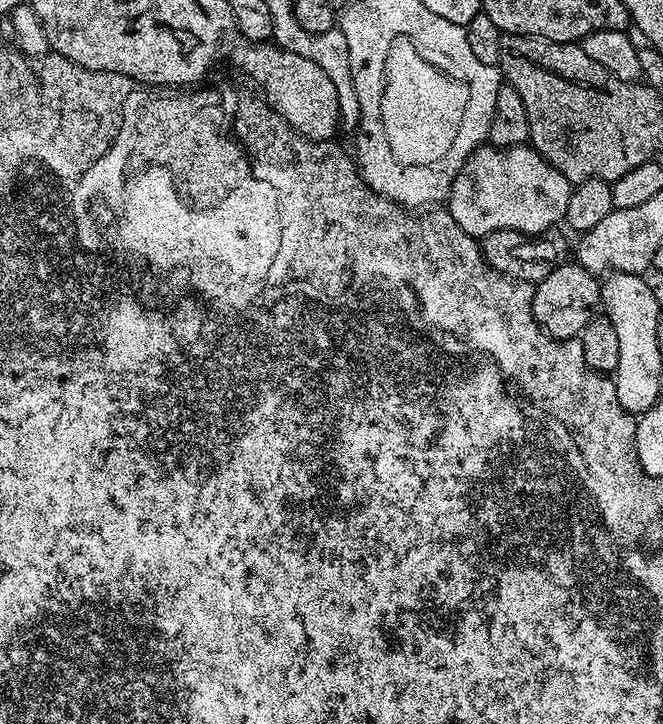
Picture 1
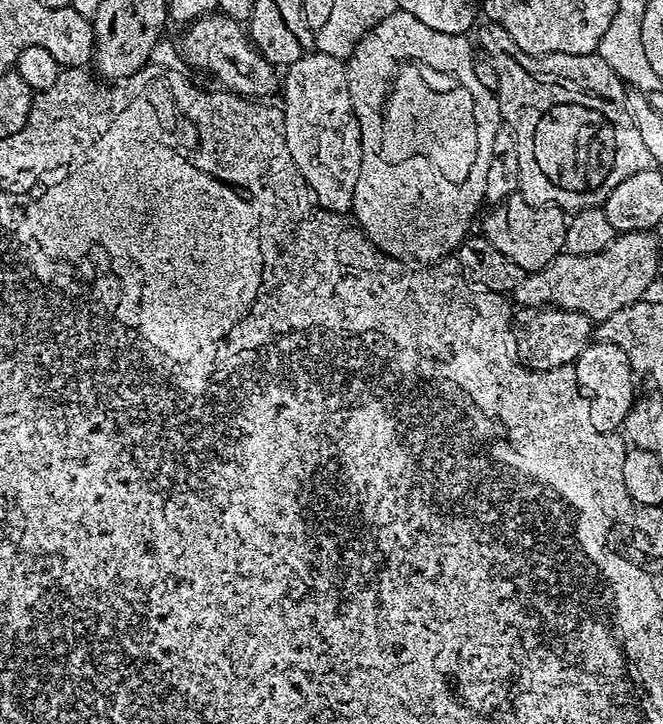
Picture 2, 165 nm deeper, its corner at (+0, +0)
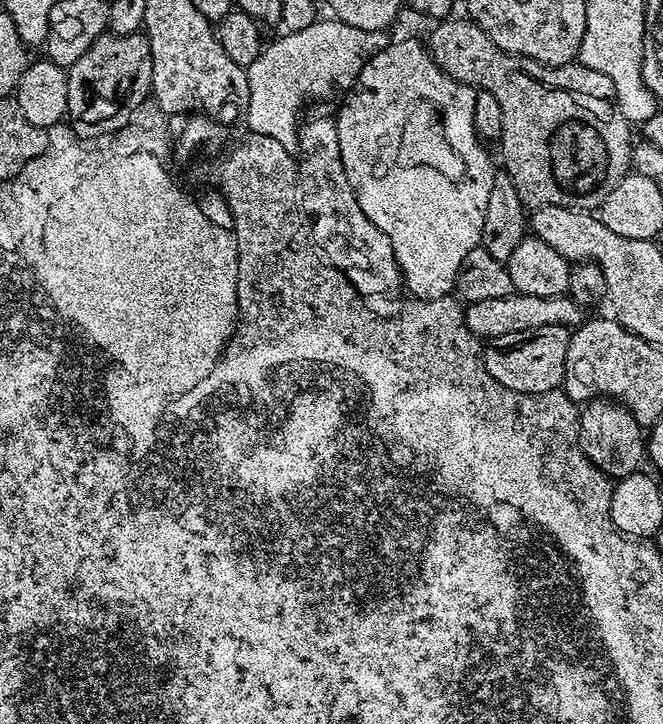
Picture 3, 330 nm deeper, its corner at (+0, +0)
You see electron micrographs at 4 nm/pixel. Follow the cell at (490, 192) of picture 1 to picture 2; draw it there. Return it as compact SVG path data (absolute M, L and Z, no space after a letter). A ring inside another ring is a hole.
M515 194L503 203L497 203L492 210L484 220L484 239L490 241L498 250L502 250L502 254L506 254L510 262L518 262L518 266L523 268L525 273L546 267L554 257L564 251L568 220L559 208L536 208Z

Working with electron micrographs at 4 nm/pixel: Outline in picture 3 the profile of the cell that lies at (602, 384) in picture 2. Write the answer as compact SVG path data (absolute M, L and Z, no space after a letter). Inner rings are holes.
M605 397L587 401L577 419L577 432L584 456L609 479L626 477L641 467L646 454L644 430L623 404Z

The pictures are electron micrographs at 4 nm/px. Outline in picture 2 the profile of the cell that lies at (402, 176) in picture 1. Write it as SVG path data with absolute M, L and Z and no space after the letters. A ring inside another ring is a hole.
M397 10L382 18L374 30L362 37L346 61L350 102L360 123L363 148L362 170L358 170L358 186L354 186L351 215L378 250L387 252L401 262L417 260L420 263L417 265L432 266L440 262L443 256L451 257L455 253L469 235L468 227L480 203L485 203L490 154L495 135L502 128L500 101L493 89L478 82L478 77L474 75L474 62L469 62L468 88L474 96L474 110L478 120L477 160L470 177L462 176L459 181L452 180L438 170L432 157L419 152L402 160L388 160L384 154L386 120L368 120L368 92L372 92L372 96L383 96L378 113L379 116L388 116L392 104L392 44L396 44L396 40L392 40L392 32L416 32L412 40L400 40L400 48L396 48L396 52L412 52L412 58L420 60L428 60L428 56L420 56L420 52L456 52L456 64L464 64L464 60L472 60L474 44L468 41L467 35L451 36L430 30L430 26L426 26L426 22L418 22L414 14Z

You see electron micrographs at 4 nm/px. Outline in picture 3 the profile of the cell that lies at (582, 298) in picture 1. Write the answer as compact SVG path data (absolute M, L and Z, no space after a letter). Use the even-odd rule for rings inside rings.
M562 324L538 326L534 330L521 330L519 334L502 334L502 338L494 338L483 345L484 365L494 378L506 390L514 390L522 394L542 394L557 391L564 383L564 363L568 349L569 329Z

